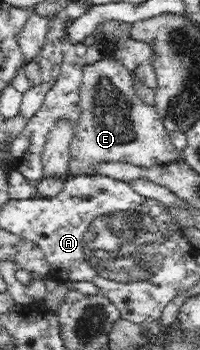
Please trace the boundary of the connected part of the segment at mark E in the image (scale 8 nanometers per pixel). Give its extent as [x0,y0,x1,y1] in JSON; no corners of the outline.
[69,44,181,176]

